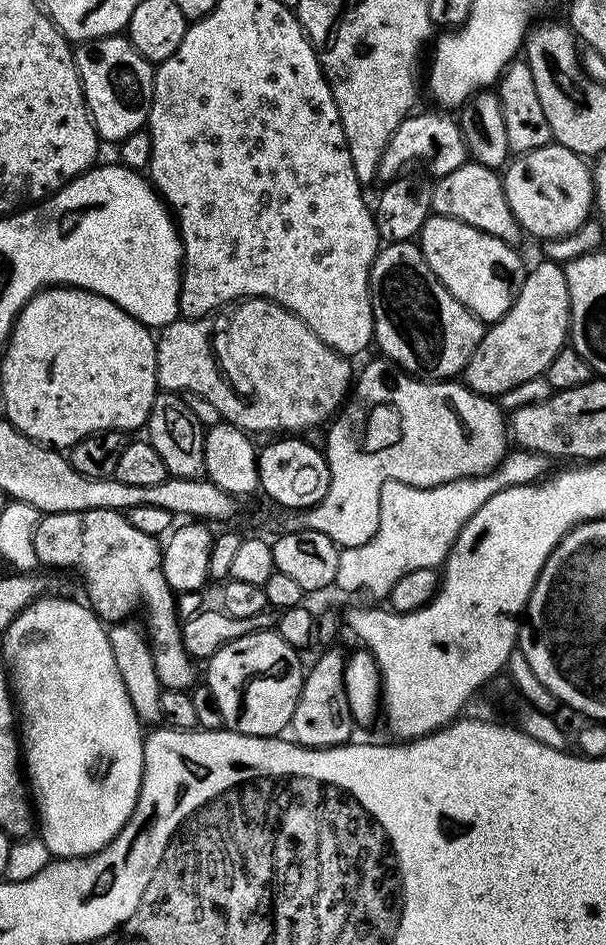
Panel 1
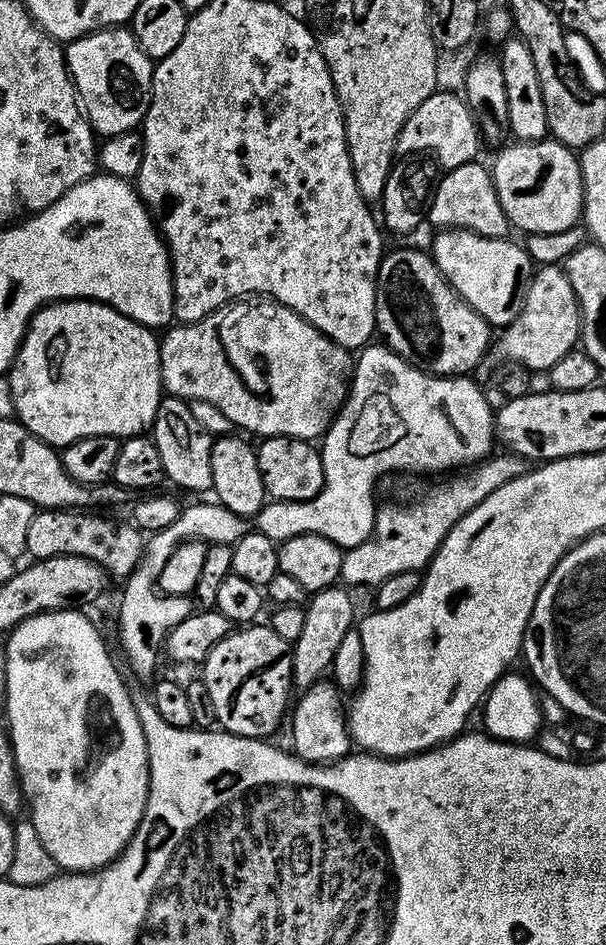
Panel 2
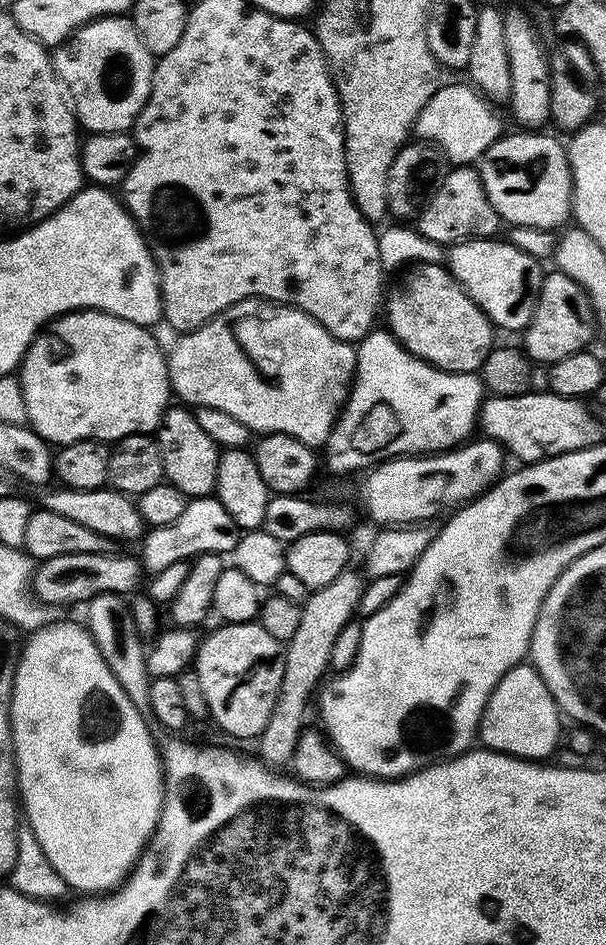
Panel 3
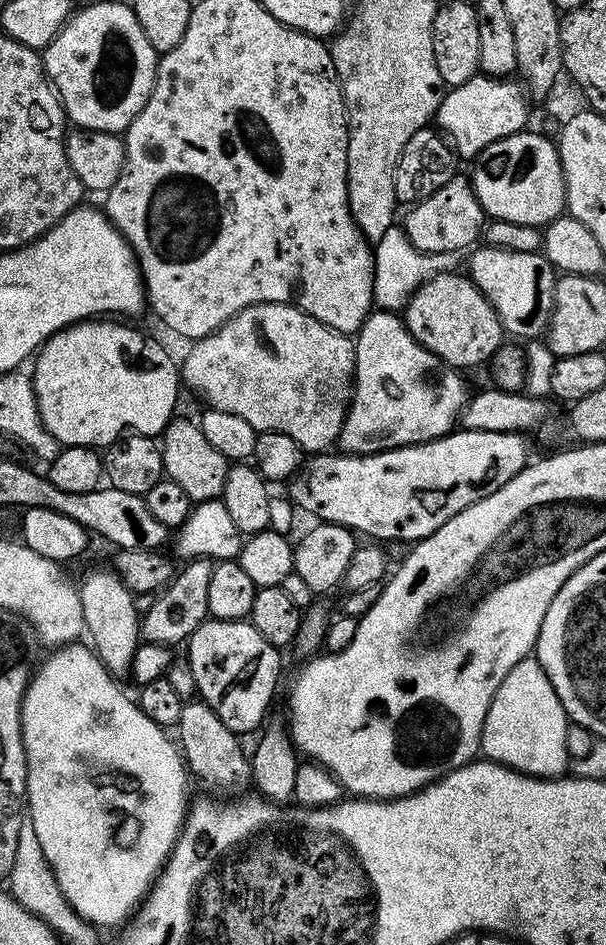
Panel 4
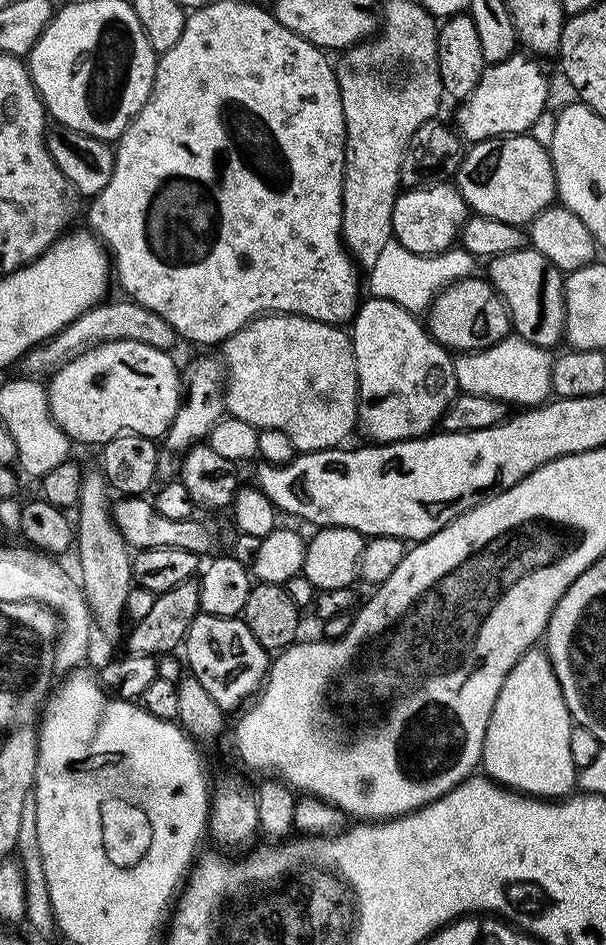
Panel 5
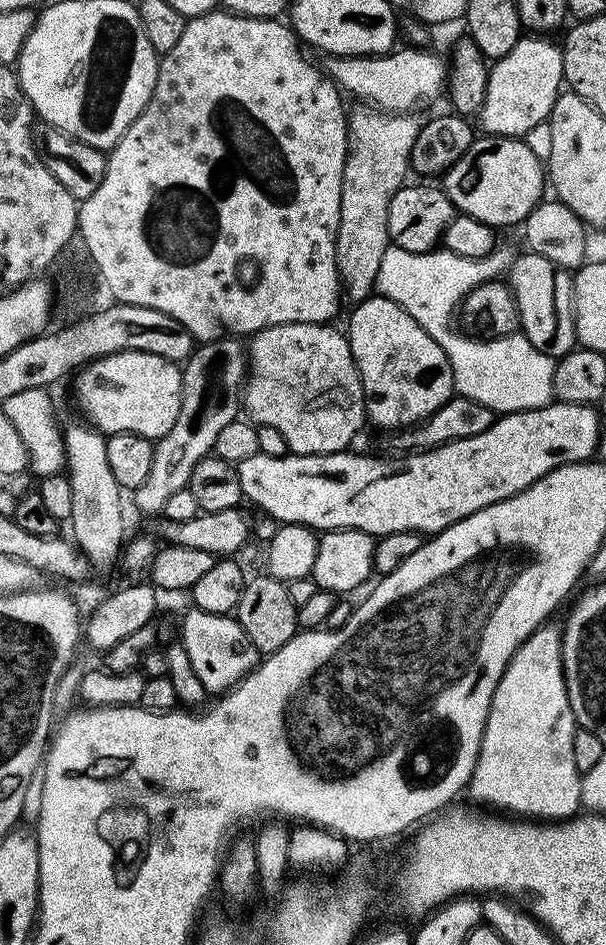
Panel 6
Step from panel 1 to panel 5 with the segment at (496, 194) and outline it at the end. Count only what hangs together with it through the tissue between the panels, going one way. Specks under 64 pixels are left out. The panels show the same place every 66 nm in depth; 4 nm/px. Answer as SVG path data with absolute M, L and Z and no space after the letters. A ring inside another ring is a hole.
M441 182L423 188L409 188L401 191L394 202L392 238L414 254L436 256L439 252L447 252L459 241L460 231L469 215L469 206L455 183Z

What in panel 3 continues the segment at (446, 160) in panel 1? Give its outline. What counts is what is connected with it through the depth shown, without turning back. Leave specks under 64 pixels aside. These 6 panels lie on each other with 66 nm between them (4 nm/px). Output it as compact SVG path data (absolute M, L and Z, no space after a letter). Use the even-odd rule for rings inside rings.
M441 83L430 102L422 106L414 132L421 141L435 144L453 165L472 166L493 142L500 139L505 128L499 114L492 109L495 107L481 96L471 83L463 83Z

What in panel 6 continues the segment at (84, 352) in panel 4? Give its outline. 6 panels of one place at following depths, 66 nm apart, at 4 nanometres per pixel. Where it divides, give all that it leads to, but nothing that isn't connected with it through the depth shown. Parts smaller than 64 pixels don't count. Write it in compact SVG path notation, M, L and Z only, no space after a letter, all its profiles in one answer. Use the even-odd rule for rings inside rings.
M138 350L99 357L75 373L76 404L85 421L101 434L133 432L157 441L166 435L180 405L181 369L173 361Z

